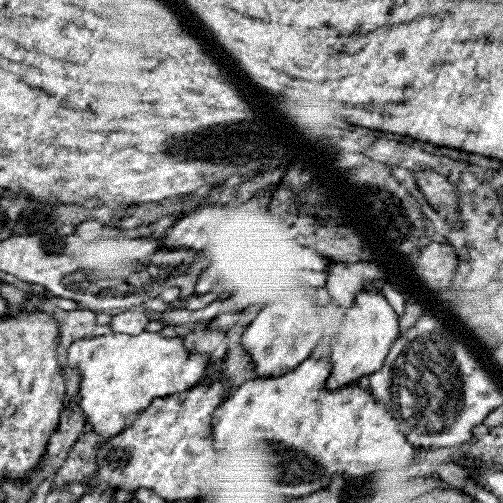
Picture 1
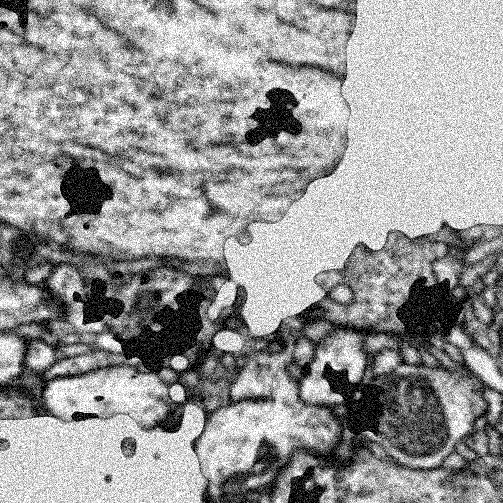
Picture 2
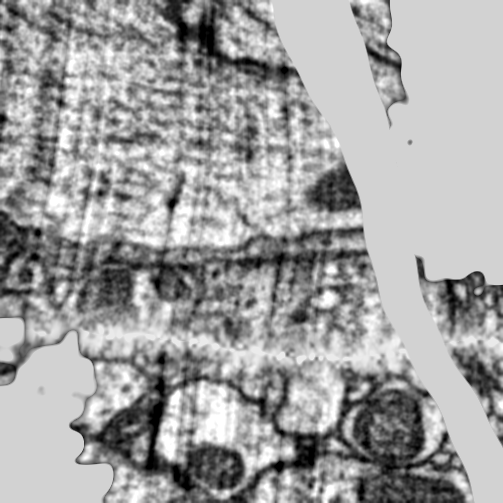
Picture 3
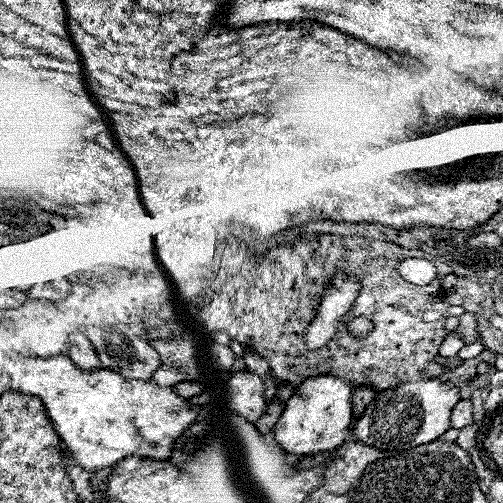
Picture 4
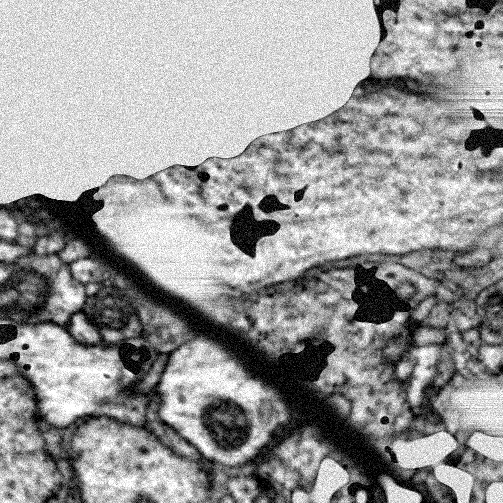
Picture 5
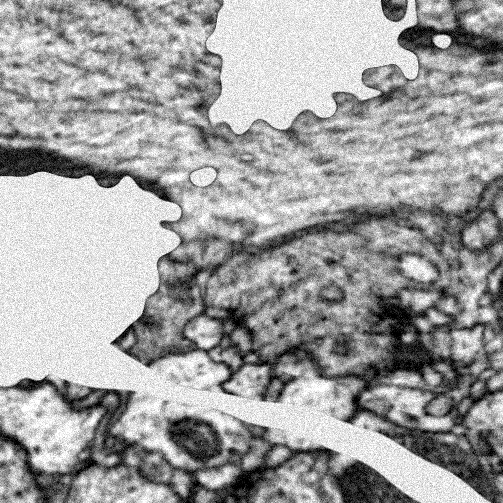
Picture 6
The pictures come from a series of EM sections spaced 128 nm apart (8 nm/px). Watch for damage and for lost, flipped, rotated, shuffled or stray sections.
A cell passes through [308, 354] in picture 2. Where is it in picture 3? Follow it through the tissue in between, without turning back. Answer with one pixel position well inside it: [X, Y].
[276, 393]

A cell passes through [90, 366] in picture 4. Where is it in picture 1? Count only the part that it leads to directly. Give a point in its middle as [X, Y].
[14, 295]

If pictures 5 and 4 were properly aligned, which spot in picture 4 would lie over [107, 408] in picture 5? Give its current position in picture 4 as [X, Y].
[131, 454]

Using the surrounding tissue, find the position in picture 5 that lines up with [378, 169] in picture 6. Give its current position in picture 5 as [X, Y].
[368, 219]

